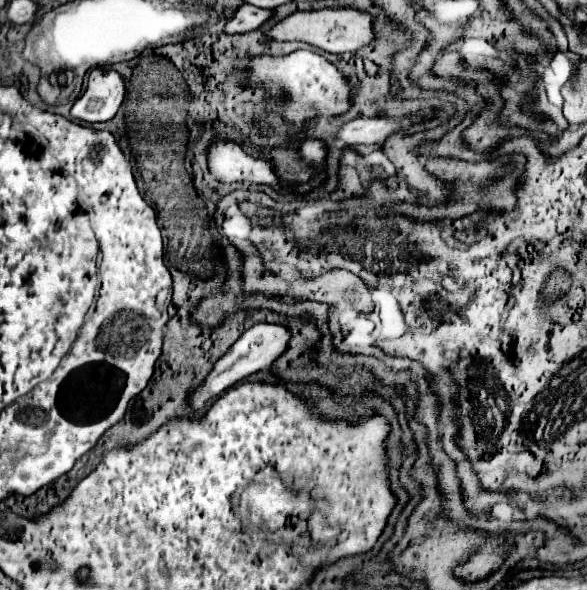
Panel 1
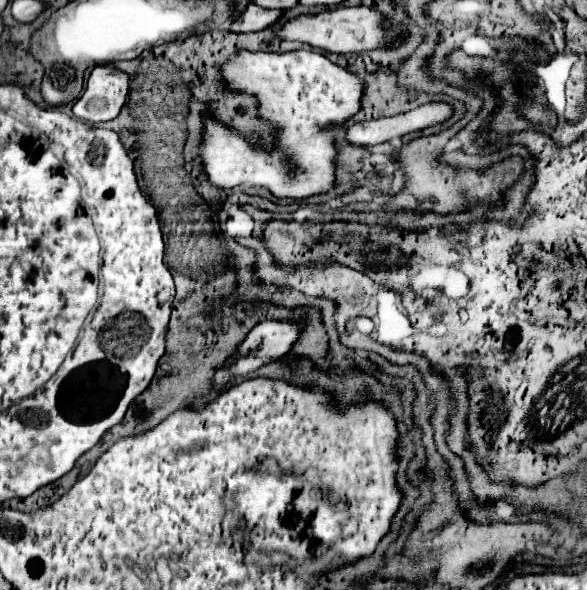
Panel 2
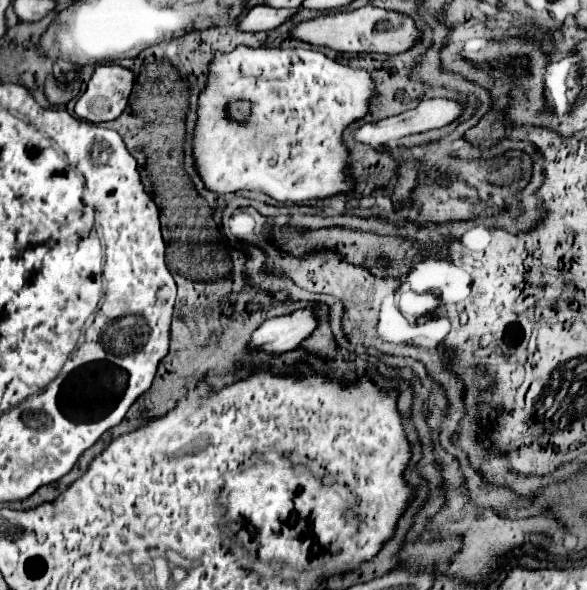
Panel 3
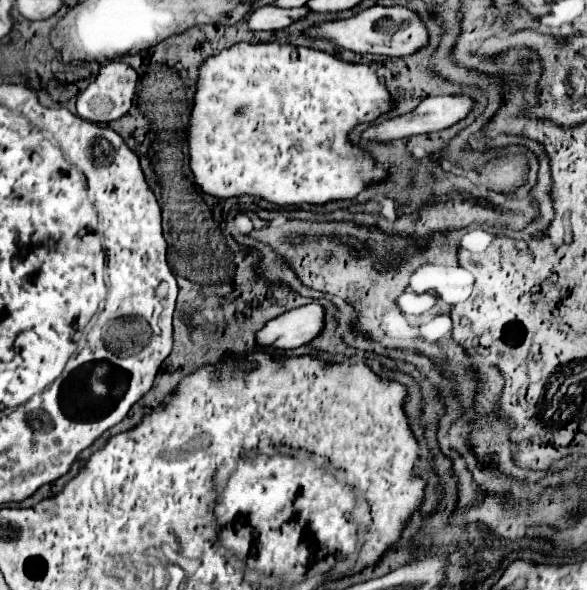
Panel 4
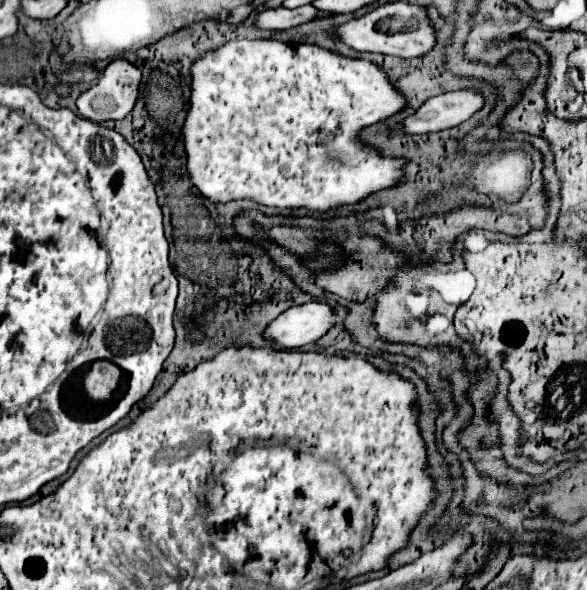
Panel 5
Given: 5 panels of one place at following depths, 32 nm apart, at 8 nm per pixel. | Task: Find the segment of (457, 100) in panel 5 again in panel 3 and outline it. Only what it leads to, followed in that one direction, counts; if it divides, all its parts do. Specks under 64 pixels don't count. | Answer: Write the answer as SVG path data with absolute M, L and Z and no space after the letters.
M432 98L432 100L420 102L414 110L408 110L404 114L384 118L378 122L366 122L354 128L352 136L356 142L368 144L368 146L380 146L390 140L400 140L402 136L408 136L408 134L442 128L450 124L458 114L460 114L460 106L454 100Z

